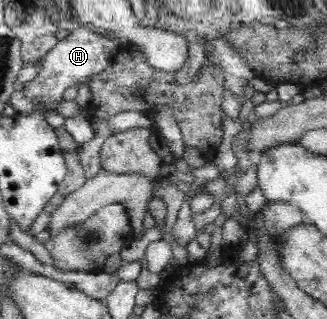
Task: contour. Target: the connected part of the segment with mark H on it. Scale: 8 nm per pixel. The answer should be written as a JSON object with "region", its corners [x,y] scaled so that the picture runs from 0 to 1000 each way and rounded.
{"region":[[[266,82],[214,91],[208,107],[177,125],[128,182],[128,204],[110,241],[76,260],[70,288],[73,307],[89,320],[138,320],[138,326],[171,326],[193,310],[199,279],[217,266],[239,263],[248,245],[278,241],[281,229],[303,229],[318,219],[343,179],[373,150],[358,119],[330,119],[291,97],[278,97]]]}

